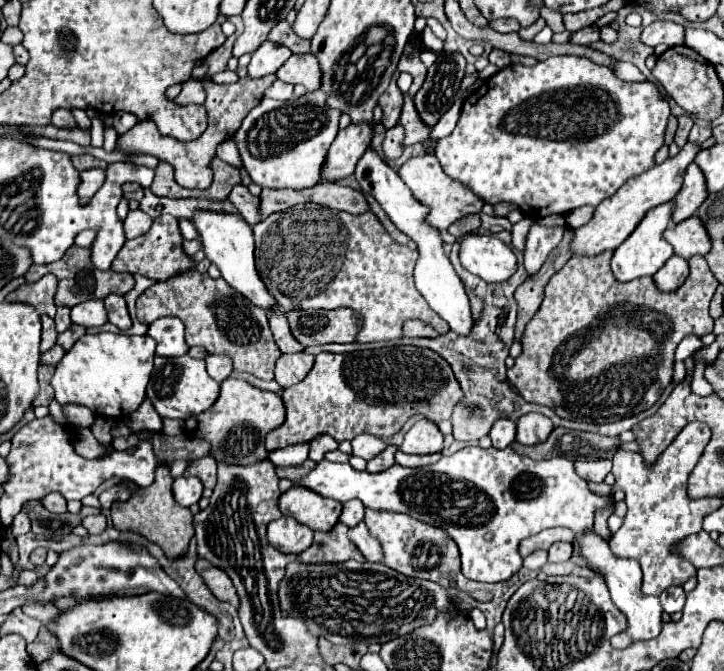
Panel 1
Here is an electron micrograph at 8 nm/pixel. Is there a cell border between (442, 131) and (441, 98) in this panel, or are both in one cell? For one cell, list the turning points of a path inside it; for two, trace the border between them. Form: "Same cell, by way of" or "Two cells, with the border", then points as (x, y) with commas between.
Two cells, with the border (432, 128), (437, 124), (439, 119), (441, 119), (441, 117), (452, 107), (456, 98), (459, 97)

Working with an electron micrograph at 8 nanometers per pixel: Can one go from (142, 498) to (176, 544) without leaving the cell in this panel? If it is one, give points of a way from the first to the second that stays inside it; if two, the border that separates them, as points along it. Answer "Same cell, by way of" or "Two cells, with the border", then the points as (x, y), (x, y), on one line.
Same cell, by way of (162, 520)

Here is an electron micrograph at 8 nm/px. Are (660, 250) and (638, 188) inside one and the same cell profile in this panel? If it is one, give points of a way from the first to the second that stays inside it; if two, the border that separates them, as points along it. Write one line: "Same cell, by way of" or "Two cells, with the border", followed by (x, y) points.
Two cells, with the border (614, 250), (623, 241), (627, 240), (627, 237), (635, 231), (637, 225), (640, 225), (640, 222), (644, 220), (645, 215), (651, 209), (673, 200)

